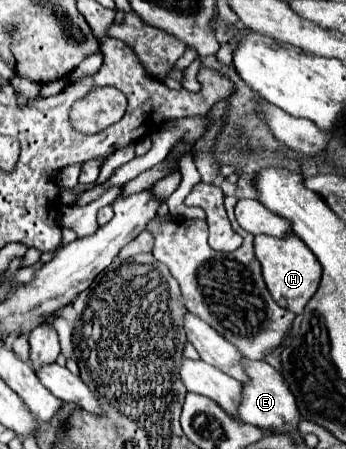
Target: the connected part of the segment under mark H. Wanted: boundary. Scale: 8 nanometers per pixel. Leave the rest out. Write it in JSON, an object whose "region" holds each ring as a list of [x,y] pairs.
{"region":[[[257,234],[253,248],[257,260],[261,262],[265,284],[275,302],[293,314],[301,314],[311,296],[317,292],[321,280],[321,264],[315,254],[295,234],[287,234],[285,238],[269,238],[267,234]]]}

